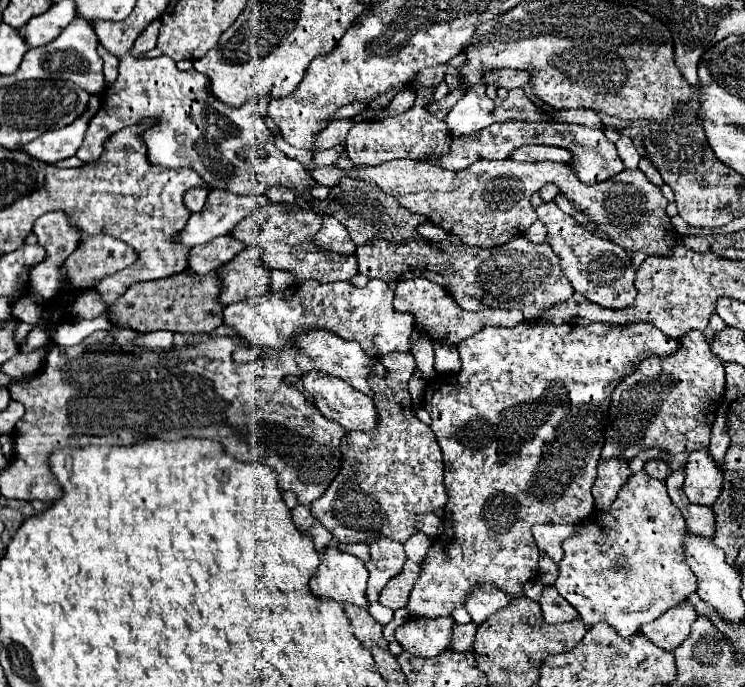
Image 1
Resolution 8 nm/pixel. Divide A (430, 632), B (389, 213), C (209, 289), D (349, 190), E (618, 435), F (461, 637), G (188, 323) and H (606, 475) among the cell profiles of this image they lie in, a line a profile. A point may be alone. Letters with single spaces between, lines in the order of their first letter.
A
B D
C G
E
F
H

